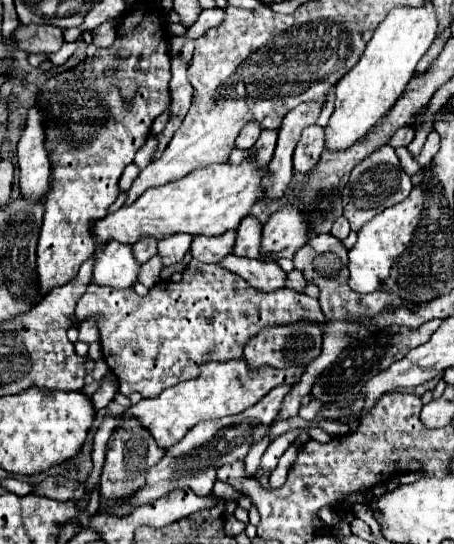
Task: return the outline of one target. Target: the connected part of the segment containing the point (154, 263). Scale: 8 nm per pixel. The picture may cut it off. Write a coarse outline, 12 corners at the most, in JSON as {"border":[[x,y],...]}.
{"border":[[153,256],[139,268],[137,282],[151,288],[159,282],[161,258]]}

